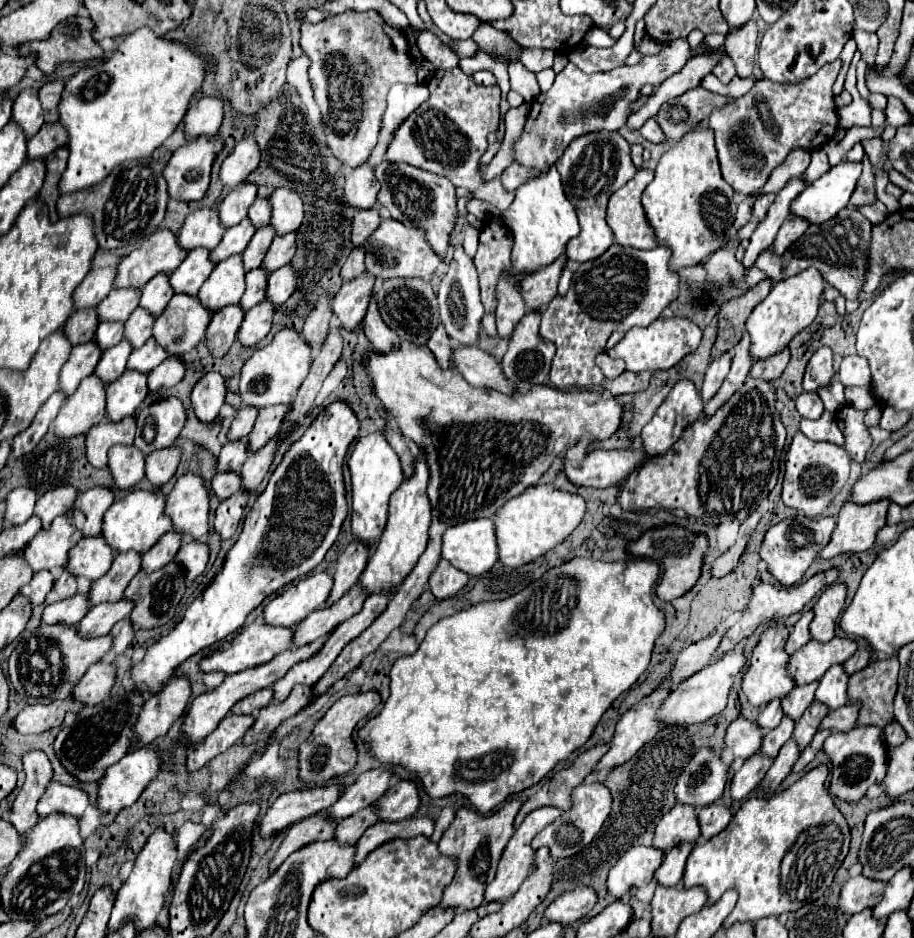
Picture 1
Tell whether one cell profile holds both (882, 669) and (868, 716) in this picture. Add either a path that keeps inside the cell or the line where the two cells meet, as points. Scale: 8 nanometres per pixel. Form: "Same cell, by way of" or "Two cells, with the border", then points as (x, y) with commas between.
Same cell, by way of (871, 692)

